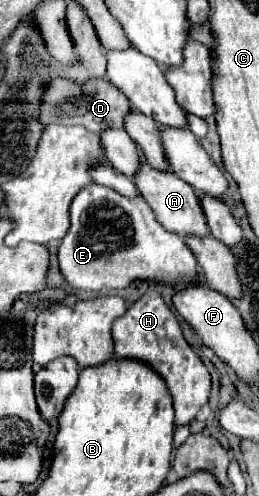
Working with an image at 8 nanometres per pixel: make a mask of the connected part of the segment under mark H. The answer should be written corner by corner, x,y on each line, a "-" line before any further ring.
158,291
144,293
120,319
114,321
112,337
116,357
142,359
164,377
174,399
176,423
190,423
200,411
200,407
208,401
212,379
198,353
184,339
182,325
170,311
170,307
164,303
162,295

